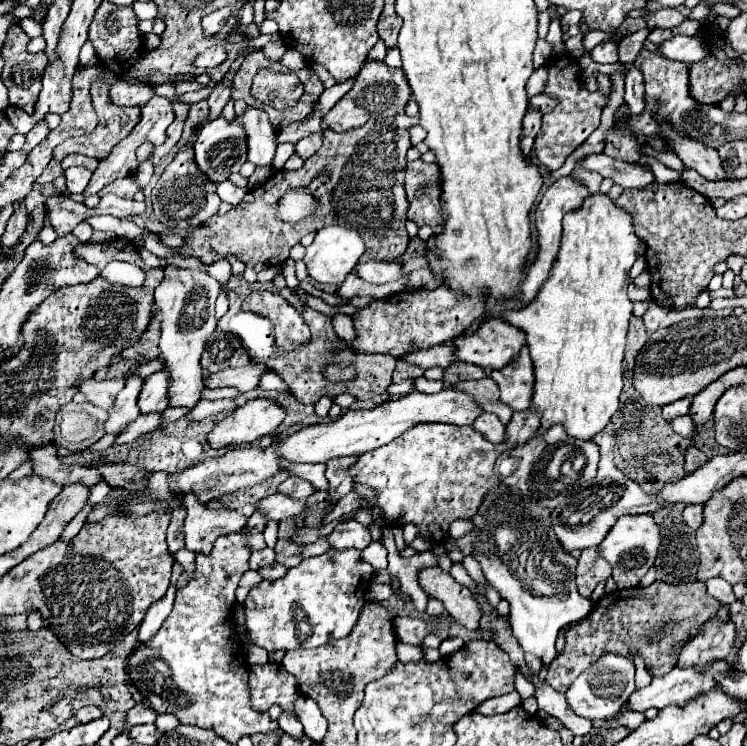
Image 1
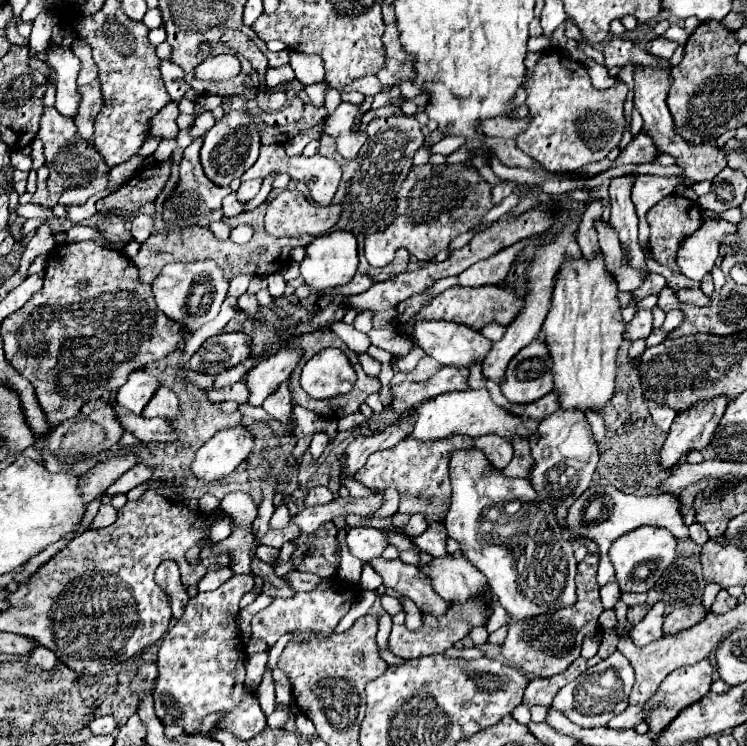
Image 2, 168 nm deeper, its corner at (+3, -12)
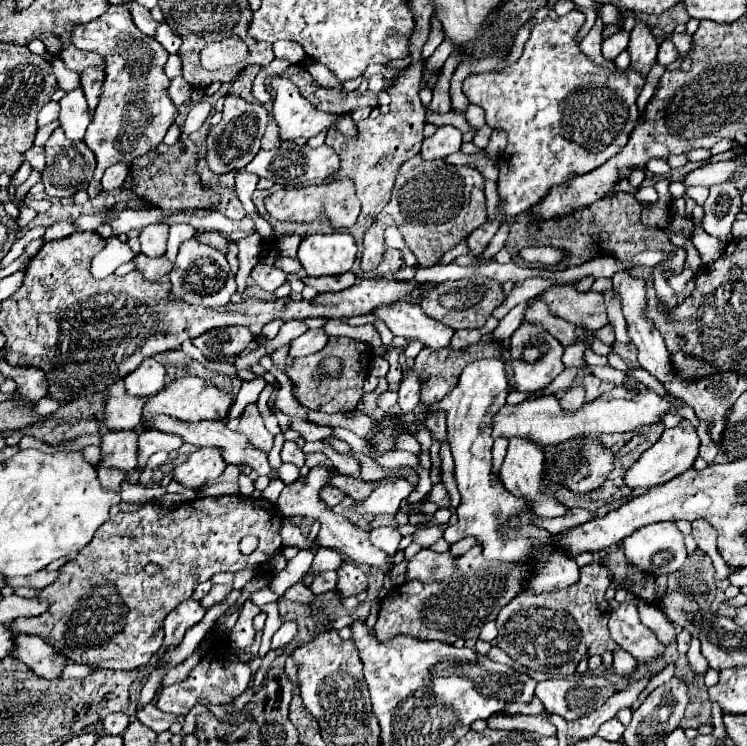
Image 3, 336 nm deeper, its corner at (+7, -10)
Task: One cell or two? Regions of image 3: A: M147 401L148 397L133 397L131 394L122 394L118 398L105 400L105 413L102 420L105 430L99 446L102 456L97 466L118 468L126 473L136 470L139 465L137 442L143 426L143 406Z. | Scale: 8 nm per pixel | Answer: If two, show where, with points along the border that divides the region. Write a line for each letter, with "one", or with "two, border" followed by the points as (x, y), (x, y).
A: two, border (141, 427), (123, 429), (105, 430)

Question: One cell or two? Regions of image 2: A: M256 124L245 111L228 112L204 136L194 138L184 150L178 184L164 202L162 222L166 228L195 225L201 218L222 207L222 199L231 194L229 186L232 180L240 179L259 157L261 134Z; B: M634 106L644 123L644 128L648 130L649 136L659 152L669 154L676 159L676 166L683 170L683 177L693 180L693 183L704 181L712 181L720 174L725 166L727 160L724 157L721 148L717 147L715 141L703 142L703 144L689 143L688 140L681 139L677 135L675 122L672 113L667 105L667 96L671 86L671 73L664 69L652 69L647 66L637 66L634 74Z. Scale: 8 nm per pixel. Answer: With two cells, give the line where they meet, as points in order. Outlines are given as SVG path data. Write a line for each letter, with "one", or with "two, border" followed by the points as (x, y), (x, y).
A: two, border (203, 136), (198, 153), (202, 171), (213, 183), (228, 187)
B: one

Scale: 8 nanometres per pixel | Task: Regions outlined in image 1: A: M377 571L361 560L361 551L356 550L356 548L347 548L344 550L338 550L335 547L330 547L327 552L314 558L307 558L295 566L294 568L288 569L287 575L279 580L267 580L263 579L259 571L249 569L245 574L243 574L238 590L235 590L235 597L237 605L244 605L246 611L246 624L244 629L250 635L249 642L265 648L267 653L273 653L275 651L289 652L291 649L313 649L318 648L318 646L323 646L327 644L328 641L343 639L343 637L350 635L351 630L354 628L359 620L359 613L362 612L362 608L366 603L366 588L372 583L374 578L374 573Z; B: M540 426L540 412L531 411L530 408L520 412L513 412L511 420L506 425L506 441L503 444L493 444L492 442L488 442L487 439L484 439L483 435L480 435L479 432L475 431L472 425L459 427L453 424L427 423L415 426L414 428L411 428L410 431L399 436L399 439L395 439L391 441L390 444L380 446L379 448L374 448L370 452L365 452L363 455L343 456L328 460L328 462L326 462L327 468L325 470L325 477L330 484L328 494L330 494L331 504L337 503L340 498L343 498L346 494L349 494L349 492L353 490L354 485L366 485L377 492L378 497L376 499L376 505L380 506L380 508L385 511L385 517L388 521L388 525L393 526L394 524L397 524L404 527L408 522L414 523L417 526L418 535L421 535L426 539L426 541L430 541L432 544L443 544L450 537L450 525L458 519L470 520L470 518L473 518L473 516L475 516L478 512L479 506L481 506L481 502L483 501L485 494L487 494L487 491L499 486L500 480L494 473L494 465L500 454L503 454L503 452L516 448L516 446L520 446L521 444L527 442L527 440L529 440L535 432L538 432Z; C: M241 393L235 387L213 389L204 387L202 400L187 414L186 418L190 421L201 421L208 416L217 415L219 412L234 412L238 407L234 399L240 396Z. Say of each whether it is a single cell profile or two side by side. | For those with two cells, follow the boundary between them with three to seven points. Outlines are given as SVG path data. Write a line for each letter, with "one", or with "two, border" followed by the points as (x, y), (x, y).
A: two, border (263, 579), (248, 592), (243, 600), (244, 604)
B: two, border (358, 455), (356, 462), (348, 470), (354, 484)
C: two, border (202, 398), (206, 397), (214, 400), (221, 397), (230, 397), (233, 399)

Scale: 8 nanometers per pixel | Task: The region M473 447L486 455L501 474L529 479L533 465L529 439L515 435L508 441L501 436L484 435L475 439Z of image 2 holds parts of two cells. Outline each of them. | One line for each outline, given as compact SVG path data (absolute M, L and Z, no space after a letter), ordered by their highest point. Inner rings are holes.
M484 435L476 438L473 447L482 452L497 469L503 469L513 458L511 441L497 435Z
M515 435L511 438L511 444L513 448L513 458L503 469L500 469L500 473L509 477L529 479L531 465L533 465L529 439Z

